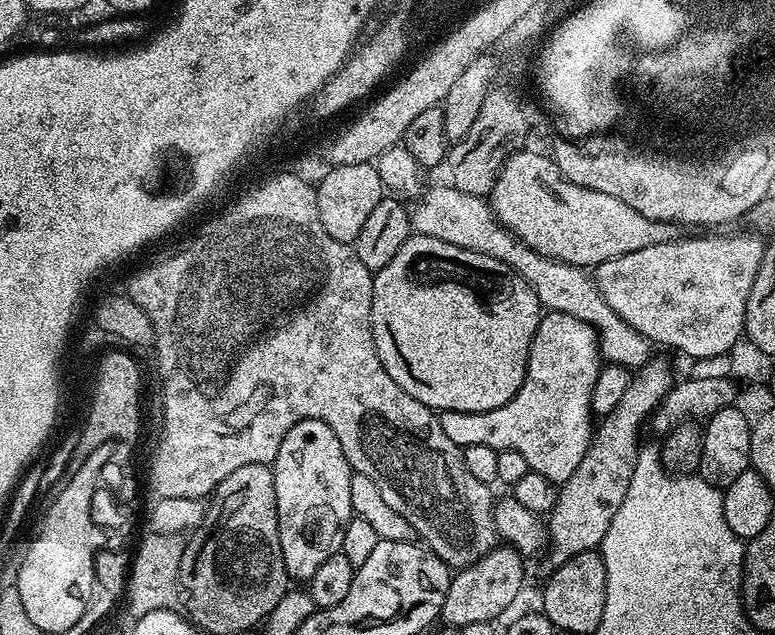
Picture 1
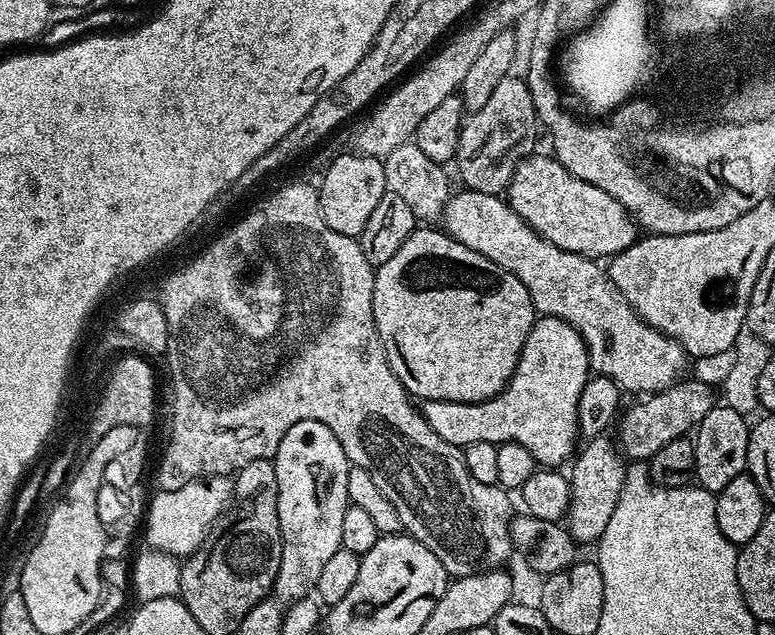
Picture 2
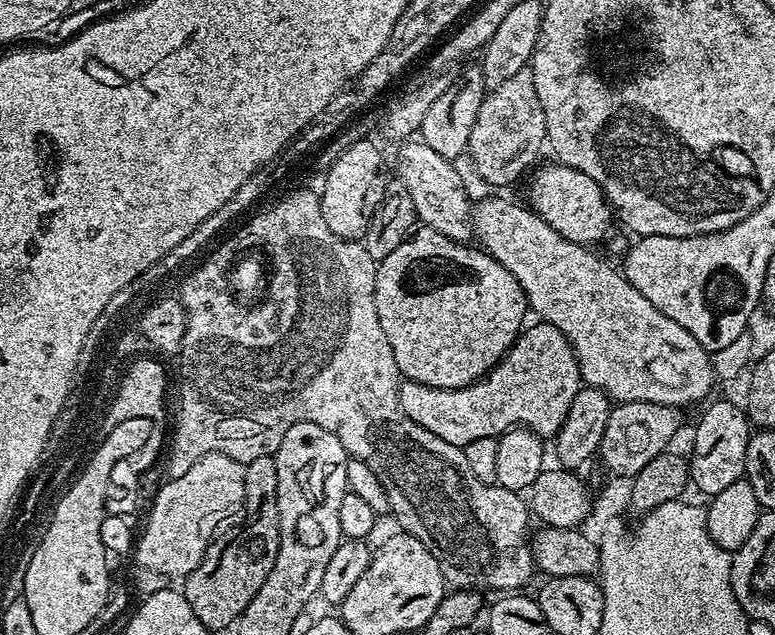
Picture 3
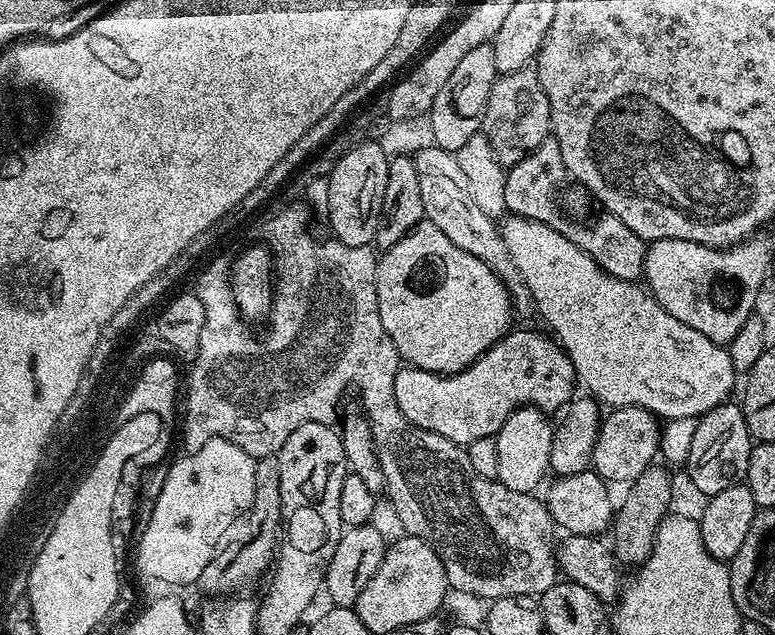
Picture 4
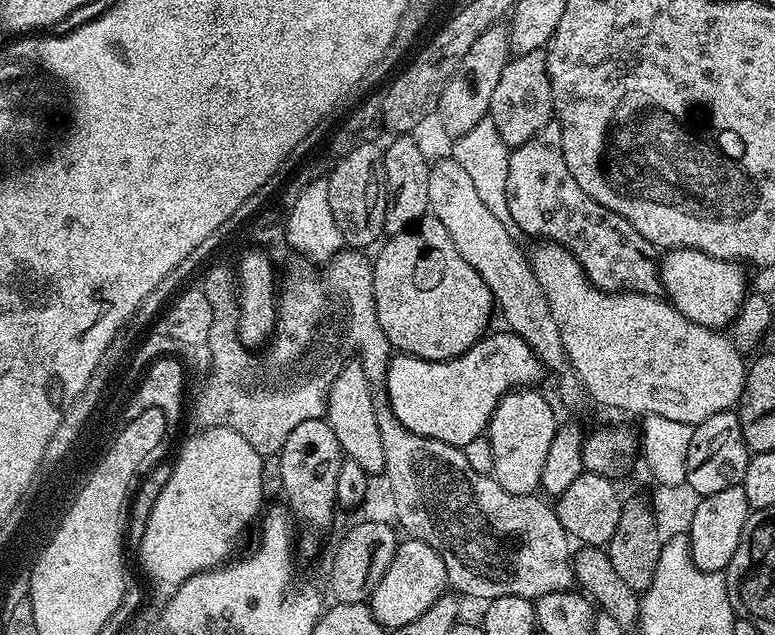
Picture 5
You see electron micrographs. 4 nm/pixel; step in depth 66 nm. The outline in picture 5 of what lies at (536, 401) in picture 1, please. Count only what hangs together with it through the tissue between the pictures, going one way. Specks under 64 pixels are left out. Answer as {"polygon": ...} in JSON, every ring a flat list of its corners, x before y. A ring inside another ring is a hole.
{"polygon":[[494,332,452,360,393,355,382,388,388,391,388,405,406,430,463,448,466,442,487,433,488,422,507,392,539,385,546,367,535,350,514,332]]}

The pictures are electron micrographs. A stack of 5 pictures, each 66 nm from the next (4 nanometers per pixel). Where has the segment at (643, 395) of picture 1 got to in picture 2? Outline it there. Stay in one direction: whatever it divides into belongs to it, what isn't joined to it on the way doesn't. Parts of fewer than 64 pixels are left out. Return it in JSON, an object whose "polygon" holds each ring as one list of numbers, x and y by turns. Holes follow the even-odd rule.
{"polygon":[[607,435,594,436,588,444,579,449,574,463,571,465,570,483,572,497,568,503,566,527,568,533,581,545,599,541,600,535,610,523,610,514,614,514,614,506,618,506,618,498,622,494,626,460,622,455,617,441],[584,448,584,449,583,449],[580,456,580,457,579,457],[576,464,576,465,575,465]]}

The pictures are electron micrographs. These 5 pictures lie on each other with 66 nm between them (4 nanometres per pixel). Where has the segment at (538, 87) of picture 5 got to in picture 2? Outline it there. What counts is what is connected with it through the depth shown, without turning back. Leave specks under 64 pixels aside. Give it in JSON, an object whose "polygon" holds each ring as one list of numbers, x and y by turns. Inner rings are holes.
{"polygon":[[520,74,502,78,494,94,490,94,486,106,471,113,461,123,454,161,456,172,464,183,461,185,470,192,500,196,507,189,518,165,537,151,536,128,538,129,538,113,527,79]]}

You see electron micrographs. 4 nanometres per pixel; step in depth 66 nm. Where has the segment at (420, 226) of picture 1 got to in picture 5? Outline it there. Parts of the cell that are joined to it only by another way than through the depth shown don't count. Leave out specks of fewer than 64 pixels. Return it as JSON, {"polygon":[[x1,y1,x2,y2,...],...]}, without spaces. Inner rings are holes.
{"polygon":[[537,243,530,261,541,283,550,311,558,324,562,346,583,385,583,391,598,404,638,416,653,415,671,421,700,424,710,414,735,409,743,394,746,360,723,331,690,322,671,302,660,296,637,292,603,292,588,281,582,266,561,244]]}

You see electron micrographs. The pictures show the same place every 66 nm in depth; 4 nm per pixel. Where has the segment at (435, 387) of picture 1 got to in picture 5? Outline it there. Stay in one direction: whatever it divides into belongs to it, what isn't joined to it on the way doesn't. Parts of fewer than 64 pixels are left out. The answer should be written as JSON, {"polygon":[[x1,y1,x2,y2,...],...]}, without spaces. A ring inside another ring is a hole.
{"polygon":[[426,214,408,231,388,236,379,248,372,265,374,302,378,322,397,353,452,360,470,350,489,331,492,310,494,314,491,288,462,258,438,218]]}

